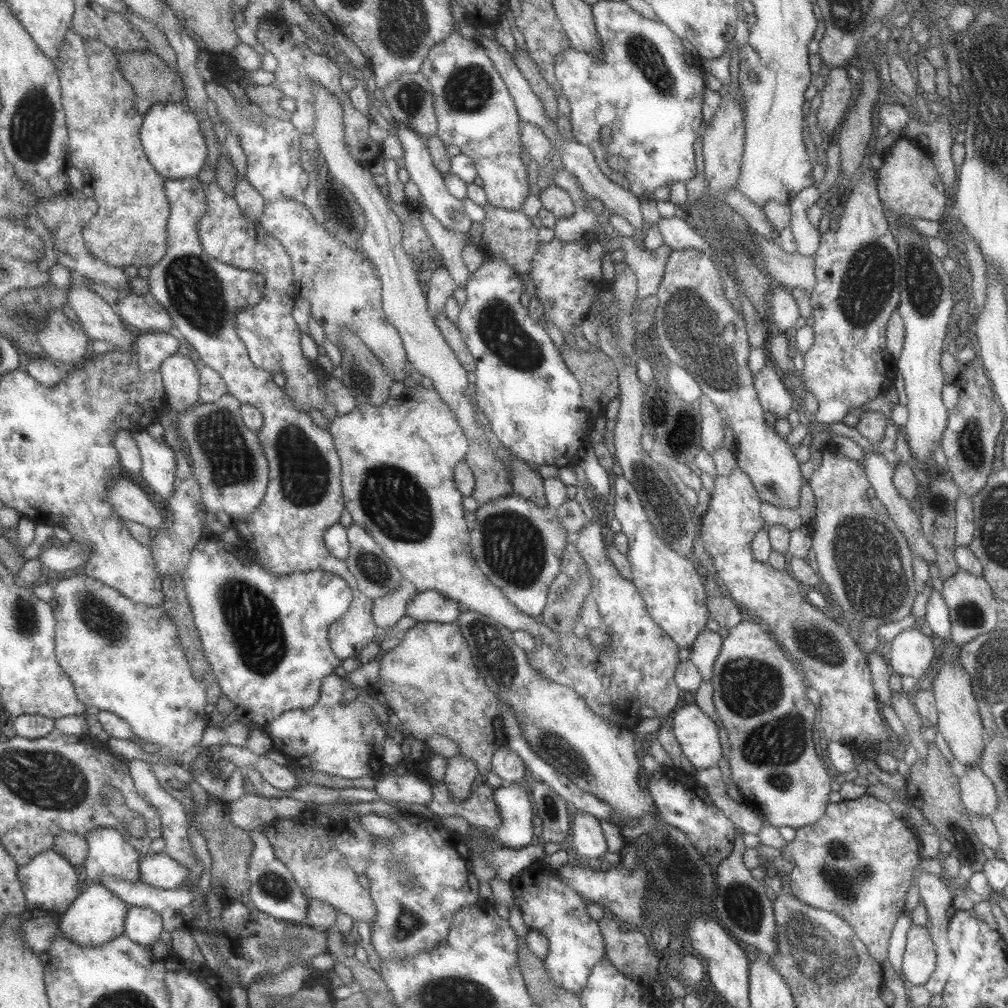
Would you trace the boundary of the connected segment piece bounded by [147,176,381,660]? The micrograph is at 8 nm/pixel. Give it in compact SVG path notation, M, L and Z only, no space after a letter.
M197 177L184 179L167 179L167 194L172 206L168 226L169 250L165 258L151 269L148 276L150 293L172 314L176 332L182 335L188 344L198 352L204 364L215 368L223 376L229 393L236 396L240 402L251 404L263 414L263 428L257 431L260 443L264 446L269 459L270 479L268 492L261 506L244 520L233 518L233 527L238 531L241 540L247 544L259 557L261 566L277 576L303 573L307 571L324 570L339 574L353 589L353 602L347 613L329 628L329 640L332 648L341 660L359 656L361 650L376 642L380 626L373 618L374 601L358 587L356 575L350 570L348 563L332 555L325 542L325 533L331 526L341 522L341 514L345 512L346 498L342 485L342 460L336 447L335 439L329 428L318 425L310 414L302 412L296 402L287 394L281 385L275 384L274 374L263 370L252 361L246 343L237 331L237 312L247 307L260 305L267 293L268 281L263 274L251 270L242 270L229 263L220 262L205 252L201 242L201 219L205 217L205 209L209 209L207 194L203 188L203 180Z

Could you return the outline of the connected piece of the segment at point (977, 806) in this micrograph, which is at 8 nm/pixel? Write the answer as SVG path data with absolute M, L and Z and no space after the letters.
M977 765L966 766L957 776L961 803L968 813L990 818L995 811L997 796L992 783Z

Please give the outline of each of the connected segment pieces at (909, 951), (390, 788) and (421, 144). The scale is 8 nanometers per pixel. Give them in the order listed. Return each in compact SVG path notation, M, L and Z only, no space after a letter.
M911 925L902 955L901 978L906 985L922 985L933 973L936 954L927 926Z
M414 773L409 774L409 776L389 774L383 778L377 777L377 779L375 789L381 794L382 801L400 812L399 806L402 803L428 805L435 797L431 784Z
M397 123L396 133L404 149L404 166L409 172L409 179L419 188L422 196L420 200L423 201L426 208L428 208L437 219L443 222L443 225L445 225L447 229L451 229L457 233L465 233L465 235L467 235L467 244L465 244L465 246L471 245L472 241L469 230L471 230L474 220L466 213L464 201L459 200L449 192L443 173L441 173L433 162L433 155L428 145L428 138L411 129L411 127L405 123Z

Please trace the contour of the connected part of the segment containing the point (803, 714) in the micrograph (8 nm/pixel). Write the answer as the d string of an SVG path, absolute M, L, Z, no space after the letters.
M741 621L728 629L727 637L713 664L712 702L717 718L729 738L729 769L731 780L743 795L742 805L755 811L774 827L789 826L797 829L811 825L824 816L828 806L827 794L833 774L826 770L823 761L815 754L811 740L811 728L815 717L815 705L807 699L809 686L801 672L785 658L783 650L775 644L761 623Z

